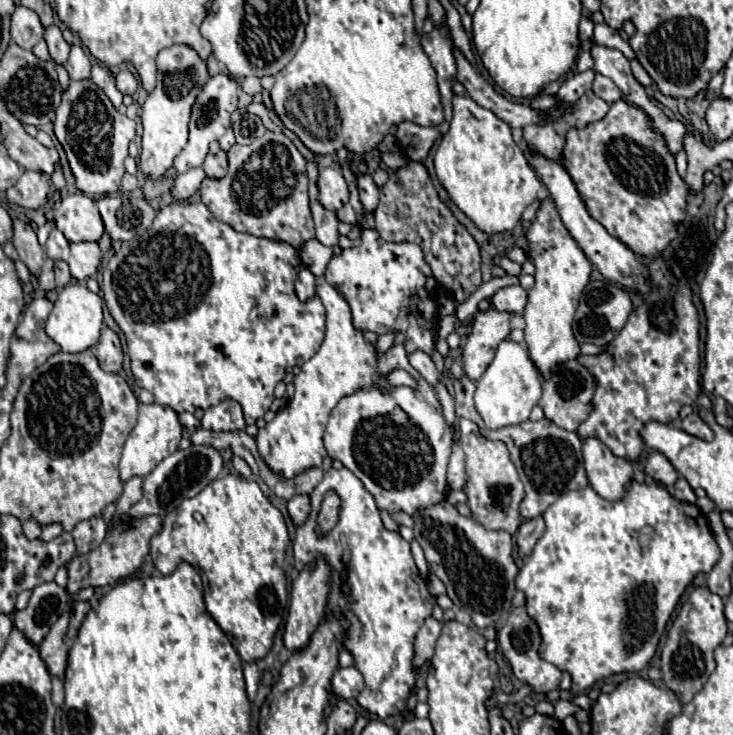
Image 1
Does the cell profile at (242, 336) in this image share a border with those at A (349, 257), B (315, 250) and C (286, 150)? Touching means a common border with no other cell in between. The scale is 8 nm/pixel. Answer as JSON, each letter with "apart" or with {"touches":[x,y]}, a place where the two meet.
{"A":"apart","B":{"touches":[300,258]},"C":{"touches":[244,232]}}

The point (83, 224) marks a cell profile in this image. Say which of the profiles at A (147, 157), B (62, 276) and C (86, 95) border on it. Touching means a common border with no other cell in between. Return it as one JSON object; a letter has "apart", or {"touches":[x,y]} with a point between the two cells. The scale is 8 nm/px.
{"A":"apart","B":"apart","C":{"touches":[87,195]}}

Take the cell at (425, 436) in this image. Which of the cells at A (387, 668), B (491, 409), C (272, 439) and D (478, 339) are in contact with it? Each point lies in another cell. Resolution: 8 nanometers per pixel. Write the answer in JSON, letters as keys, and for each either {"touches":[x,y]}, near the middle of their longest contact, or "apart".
{"A":{"touches":[363,486]},"B":"apart","C":{"touches":[370,387]},"D":"apart"}

